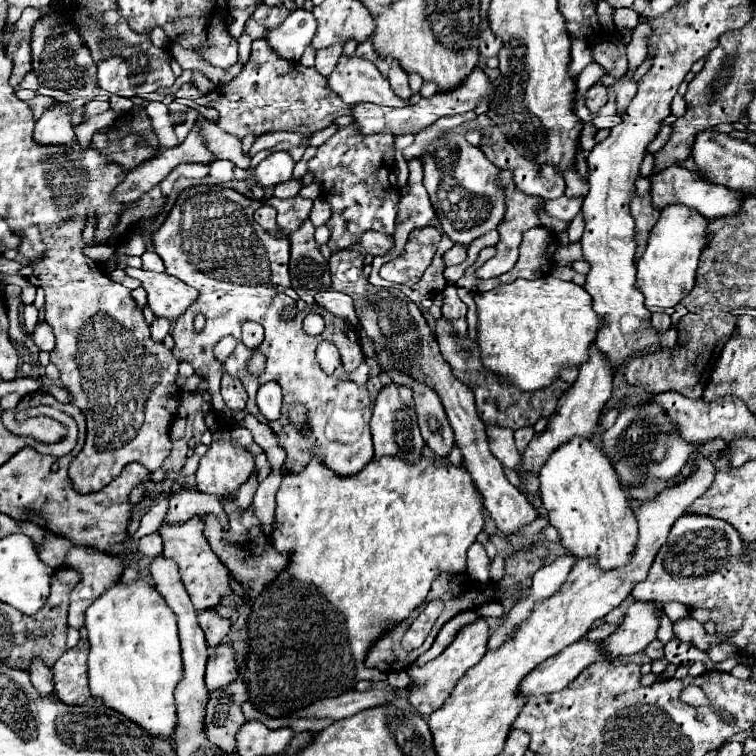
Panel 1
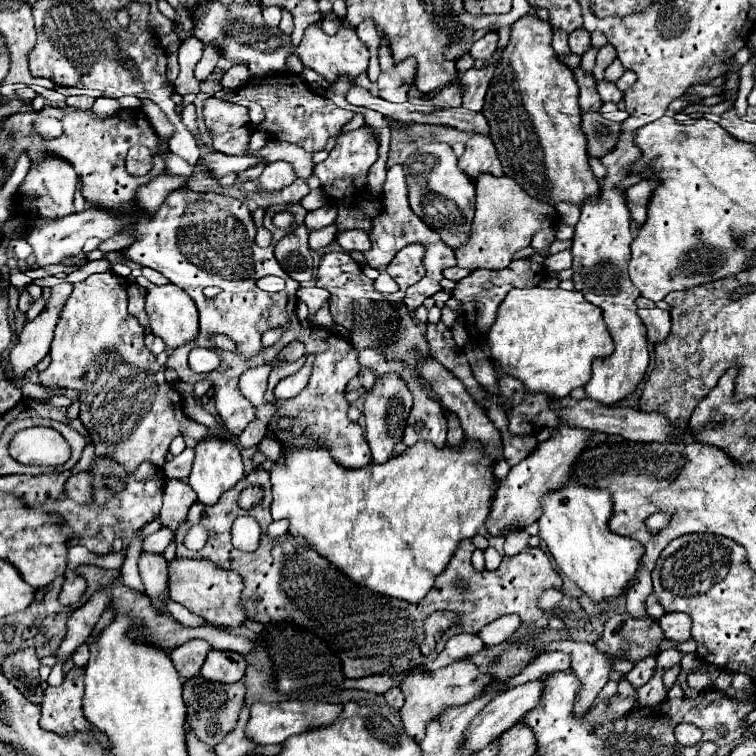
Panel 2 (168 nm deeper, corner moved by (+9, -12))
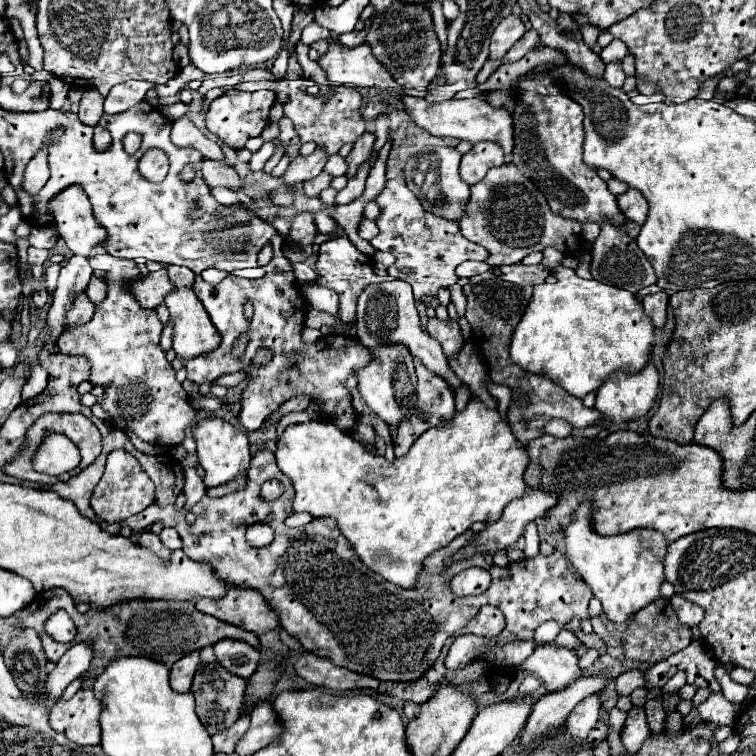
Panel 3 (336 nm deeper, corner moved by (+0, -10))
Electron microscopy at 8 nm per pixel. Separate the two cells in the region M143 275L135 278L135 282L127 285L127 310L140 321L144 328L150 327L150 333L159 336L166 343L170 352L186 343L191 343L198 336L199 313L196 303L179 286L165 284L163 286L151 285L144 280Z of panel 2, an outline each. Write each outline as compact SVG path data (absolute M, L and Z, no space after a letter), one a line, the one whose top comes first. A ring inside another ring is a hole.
M138 276L135 282L147 288L145 310L150 319L150 333L159 336L166 343L169 352L194 341L199 332L199 313L196 303L179 286L171 283L163 286L151 285L148 280L144 280L144 277Z
M131 282L127 285L128 304L127 310L140 321L140 325L144 328L150 327L150 319L145 310L145 301L147 296L147 288L137 282Z

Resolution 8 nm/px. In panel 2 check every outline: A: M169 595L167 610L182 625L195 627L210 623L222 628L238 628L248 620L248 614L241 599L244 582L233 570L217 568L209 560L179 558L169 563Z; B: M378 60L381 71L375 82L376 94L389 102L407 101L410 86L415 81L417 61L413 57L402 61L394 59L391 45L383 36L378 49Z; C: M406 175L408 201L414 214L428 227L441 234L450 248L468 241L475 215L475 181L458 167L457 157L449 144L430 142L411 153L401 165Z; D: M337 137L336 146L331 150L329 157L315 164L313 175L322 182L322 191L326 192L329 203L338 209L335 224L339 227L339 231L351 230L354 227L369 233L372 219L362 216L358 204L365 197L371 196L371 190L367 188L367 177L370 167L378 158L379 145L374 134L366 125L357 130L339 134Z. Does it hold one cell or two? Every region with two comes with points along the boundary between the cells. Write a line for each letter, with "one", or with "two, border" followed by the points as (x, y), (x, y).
A: two, border (168, 597), (183, 605), (204, 621)
B: one
C: one
D: one

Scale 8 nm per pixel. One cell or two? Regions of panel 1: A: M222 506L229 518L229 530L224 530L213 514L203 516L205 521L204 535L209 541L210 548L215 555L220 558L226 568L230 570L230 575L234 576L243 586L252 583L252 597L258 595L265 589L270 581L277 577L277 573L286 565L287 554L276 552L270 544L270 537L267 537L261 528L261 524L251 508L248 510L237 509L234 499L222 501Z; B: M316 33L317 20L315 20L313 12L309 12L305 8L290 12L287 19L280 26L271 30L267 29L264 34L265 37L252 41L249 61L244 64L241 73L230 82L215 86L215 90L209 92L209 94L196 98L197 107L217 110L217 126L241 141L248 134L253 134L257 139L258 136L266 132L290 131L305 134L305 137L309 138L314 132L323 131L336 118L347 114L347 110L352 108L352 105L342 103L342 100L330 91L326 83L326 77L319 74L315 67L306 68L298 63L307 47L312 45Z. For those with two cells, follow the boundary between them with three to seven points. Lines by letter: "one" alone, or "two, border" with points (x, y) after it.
A: one
B: two, border (265, 36), (267, 42), (280, 55), (297, 62)

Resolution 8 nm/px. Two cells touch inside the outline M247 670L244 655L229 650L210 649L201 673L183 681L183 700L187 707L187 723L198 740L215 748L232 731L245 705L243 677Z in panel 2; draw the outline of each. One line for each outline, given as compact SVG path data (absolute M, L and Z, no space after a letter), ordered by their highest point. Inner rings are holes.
M210 649L200 674L210 681L232 684L243 681L246 670L247 662L244 655L229 650Z
M201 674L183 681L183 700L187 707L187 723L198 740L215 748L232 731L242 707L245 705L245 684L243 681L232 684L218 683L204 679Z

